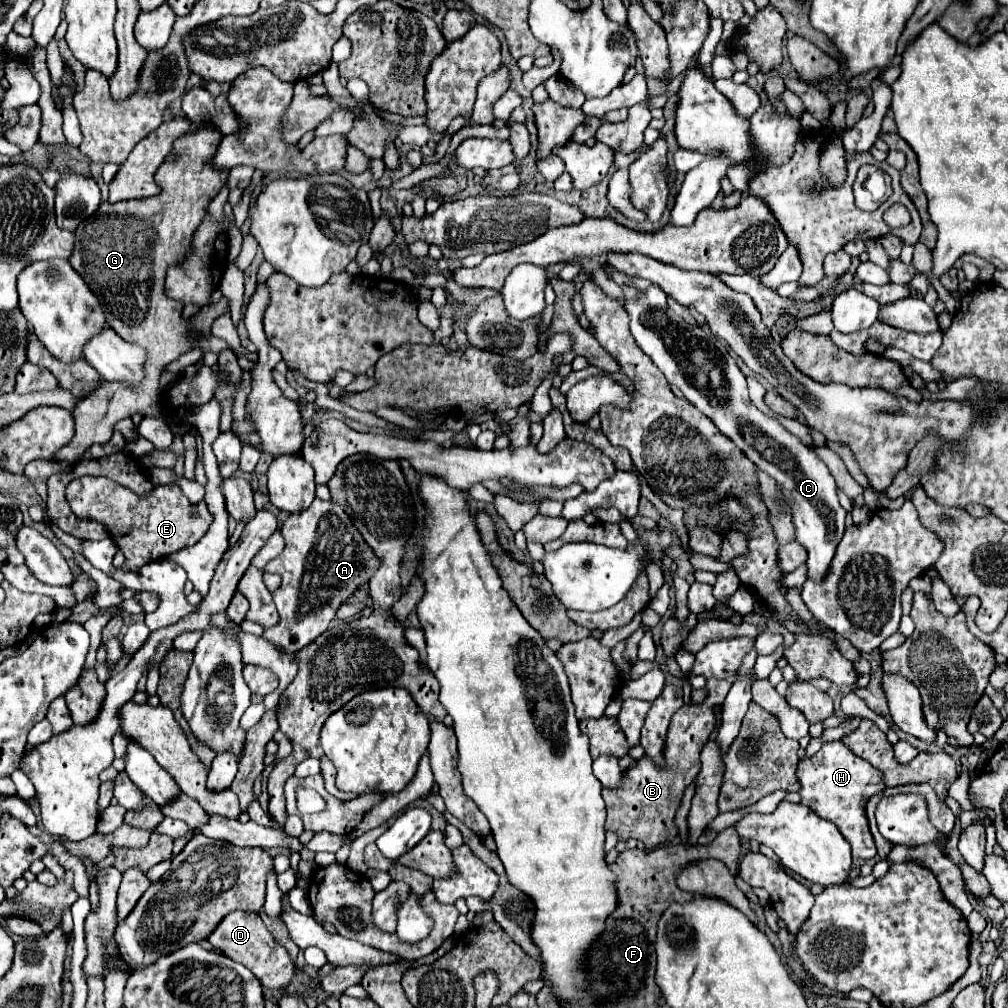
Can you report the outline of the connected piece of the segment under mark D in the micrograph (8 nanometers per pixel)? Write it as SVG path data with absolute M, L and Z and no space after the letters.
M244 912L228 914L228 918L224 918L224 922L220 922L220 926L210 934L208 942L216 950L220 950L224 956L232 958L234 962L244 964L266 988L284 990L296 976L294 962L290 960L286 948L282 948L272 938L272 934L268 932L268 928L264 926L264 922L260 920L258 914L244 914Z

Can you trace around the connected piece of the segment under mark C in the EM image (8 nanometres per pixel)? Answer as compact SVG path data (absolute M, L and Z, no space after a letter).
M648 286L638 298L626 300L624 310L630 316L630 330L636 344L652 358L666 380L678 386L690 404L706 414L762 472L776 480L776 486L792 506L796 540L808 550L808 578L820 582L846 528L846 510L838 502L836 482L828 466L816 452L780 426L774 416L766 416L750 402L746 378L726 350L726 344L704 328L690 326L682 316L674 314L666 304L666 294L660 294L658 286Z

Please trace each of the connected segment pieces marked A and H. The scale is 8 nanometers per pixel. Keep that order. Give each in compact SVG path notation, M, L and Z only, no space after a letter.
M316 498L308 510L302 510L300 514L290 514L286 518L286 522L282 524L280 534L284 536L286 546L284 546L284 550L276 558L272 558L264 566L266 572L274 572L274 574L282 576L282 586L276 592L272 592L276 608L278 608L280 622L276 626L272 626L272 628L266 628L264 630L264 638L284 646L288 652L298 652L304 646L308 646L312 640L316 640L328 628L328 624L336 618L338 608L362 584L370 582L372 574L380 566L380 558L372 552L372 548L360 536L360 532L356 530L356 526L348 518L348 514L336 502L332 502L332 500L324 502L324 500Z
M838 740L838 742L822 742L822 748L818 750L818 754L814 754L812 758L800 760L796 778L800 782L800 790L798 790L800 804L814 810L820 818L834 822L842 832L842 836L850 842L854 858L862 858L862 860L874 858L876 846L868 830L864 808L872 794L878 794L880 790L884 790L882 774L871 764L852 754Z

